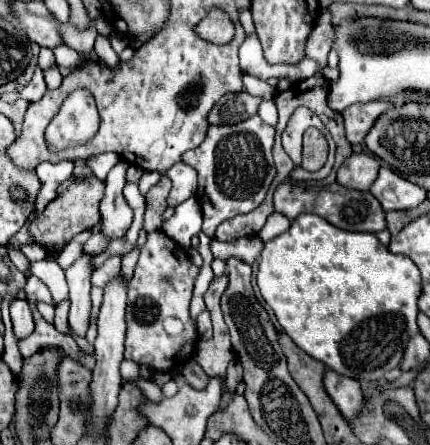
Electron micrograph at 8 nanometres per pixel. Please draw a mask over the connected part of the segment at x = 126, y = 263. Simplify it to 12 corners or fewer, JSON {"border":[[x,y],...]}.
{"border":[[135,245],[121,261],[121,275],[131,280],[139,247]]}

